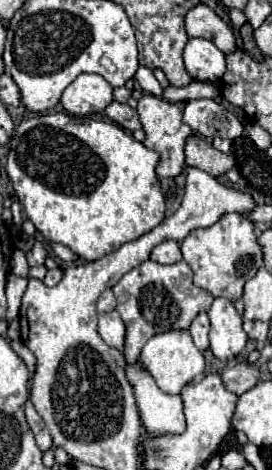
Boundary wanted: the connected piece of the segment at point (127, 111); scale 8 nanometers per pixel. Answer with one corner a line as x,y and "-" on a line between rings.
112,101
112,103
106,107
104,113
106,113
108,119
112,119
114,123
118,123
120,127
124,127
124,129
128,129
128,131
136,131
136,129
142,127
136,109
132,109
132,107
126,105
126,103

